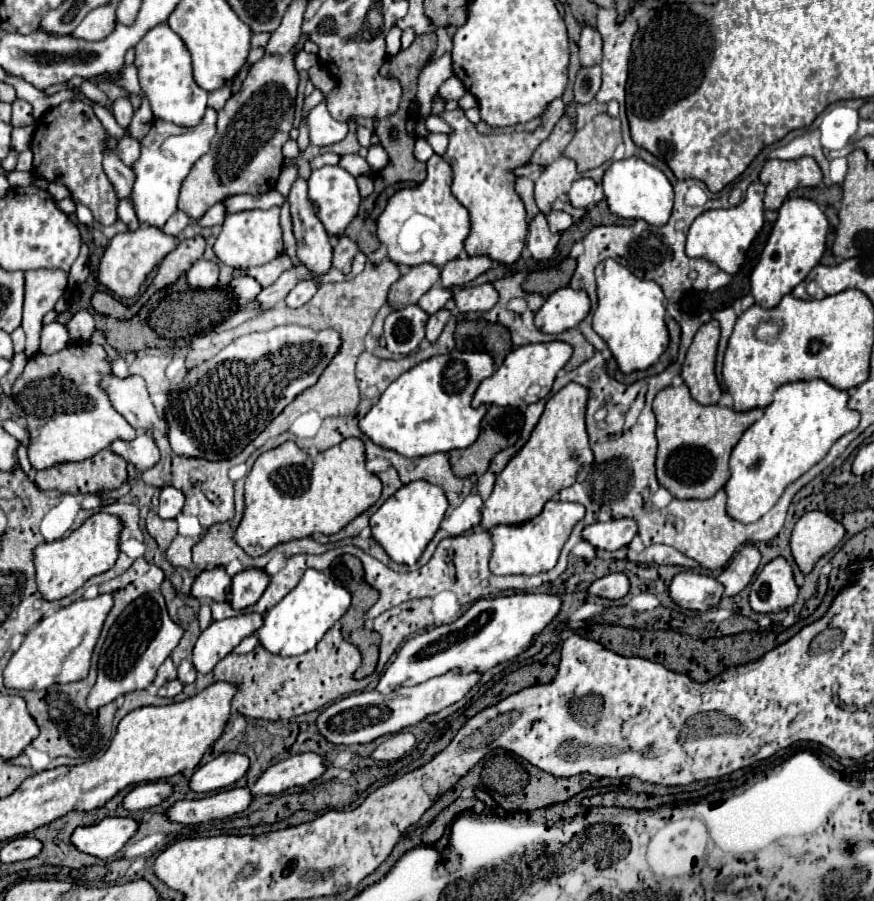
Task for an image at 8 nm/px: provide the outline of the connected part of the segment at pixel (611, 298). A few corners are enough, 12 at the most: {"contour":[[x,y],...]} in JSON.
{"contour":[[606,259],[592,329],[624,373],[666,351],[664,293]]}

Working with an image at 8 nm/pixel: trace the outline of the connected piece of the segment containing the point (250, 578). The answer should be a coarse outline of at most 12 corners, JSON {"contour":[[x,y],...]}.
{"contour":[[244,569],[232,577],[228,603],[238,611],[262,597],[264,571]]}

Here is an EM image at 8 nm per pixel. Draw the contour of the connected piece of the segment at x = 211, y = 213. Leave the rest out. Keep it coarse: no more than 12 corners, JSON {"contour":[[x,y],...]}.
{"contour":[[216,203],[198,221],[202,227],[222,225],[226,217],[224,203]]}

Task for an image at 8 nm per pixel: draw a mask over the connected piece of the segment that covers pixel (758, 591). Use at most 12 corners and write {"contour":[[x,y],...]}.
{"contour":[[784,557],[750,585],[756,613],[796,603],[798,587]]}

